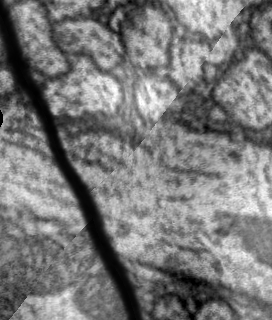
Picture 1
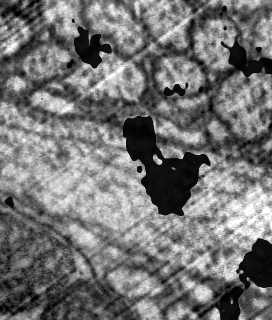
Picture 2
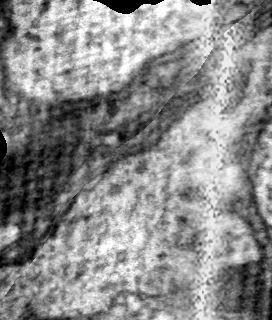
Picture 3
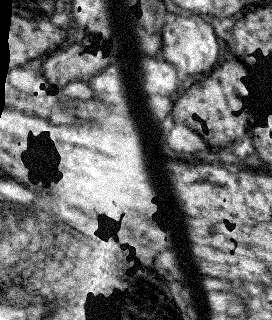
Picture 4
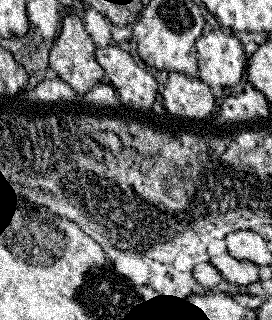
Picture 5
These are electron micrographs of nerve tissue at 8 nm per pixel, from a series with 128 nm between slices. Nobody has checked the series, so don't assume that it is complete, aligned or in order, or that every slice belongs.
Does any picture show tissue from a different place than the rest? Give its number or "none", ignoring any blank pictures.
3

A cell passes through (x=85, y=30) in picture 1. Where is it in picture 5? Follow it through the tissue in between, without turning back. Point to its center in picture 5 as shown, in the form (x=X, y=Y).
(x=136, y=89)

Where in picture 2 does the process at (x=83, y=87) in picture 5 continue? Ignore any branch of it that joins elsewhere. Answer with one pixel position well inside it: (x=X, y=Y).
(x=61, y=6)

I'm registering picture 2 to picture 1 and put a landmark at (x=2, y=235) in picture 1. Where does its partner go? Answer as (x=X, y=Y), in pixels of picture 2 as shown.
(x=1, y=227)

